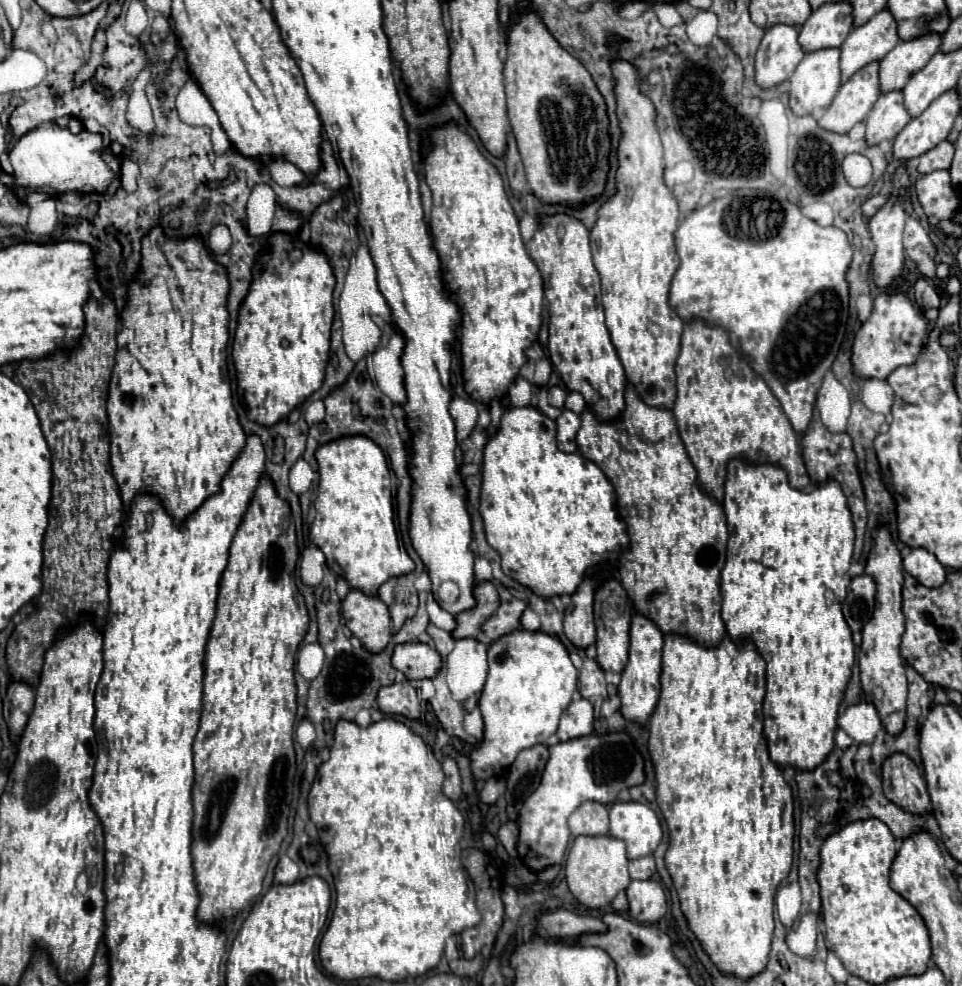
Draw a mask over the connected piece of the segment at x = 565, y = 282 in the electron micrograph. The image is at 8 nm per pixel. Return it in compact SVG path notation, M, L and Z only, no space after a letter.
M554 213L554 215L538 215L538 229L534 237L528 241L526 249L530 257L536 261L542 279L544 279L544 297L548 299L548 313L550 313L550 339L548 339L548 351L552 365L560 373L562 381L566 383L568 391L578 391L584 395L584 399L592 405L594 413L600 419L614 419L624 409L624 385L626 375L624 367L618 359L616 347L612 345L608 327L604 323L604 307L602 307L602 295L600 295L600 275L596 273L592 253L590 253L590 231L586 225L568 213Z

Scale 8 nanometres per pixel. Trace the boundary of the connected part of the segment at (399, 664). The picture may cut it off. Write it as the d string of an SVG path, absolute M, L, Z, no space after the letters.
M400 643L394 647L392 665L410 681L426 677L432 679L442 667L442 659L438 651L428 643Z

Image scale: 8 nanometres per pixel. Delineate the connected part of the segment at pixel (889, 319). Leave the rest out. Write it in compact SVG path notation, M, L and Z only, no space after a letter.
M906 293L878 295L874 299L874 311L868 321L862 323L854 337L852 363L860 377L886 379L896 367L916 363L916 357L928 341L928 325L922 311L908 299Z

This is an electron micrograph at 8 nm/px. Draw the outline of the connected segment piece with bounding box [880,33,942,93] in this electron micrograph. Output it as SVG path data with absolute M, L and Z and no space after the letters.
M928 33L912 41L900 41L882 61L880 61L880 87L882 91L904 89L910 77L920 71L934 53L940 51L942 35Z

